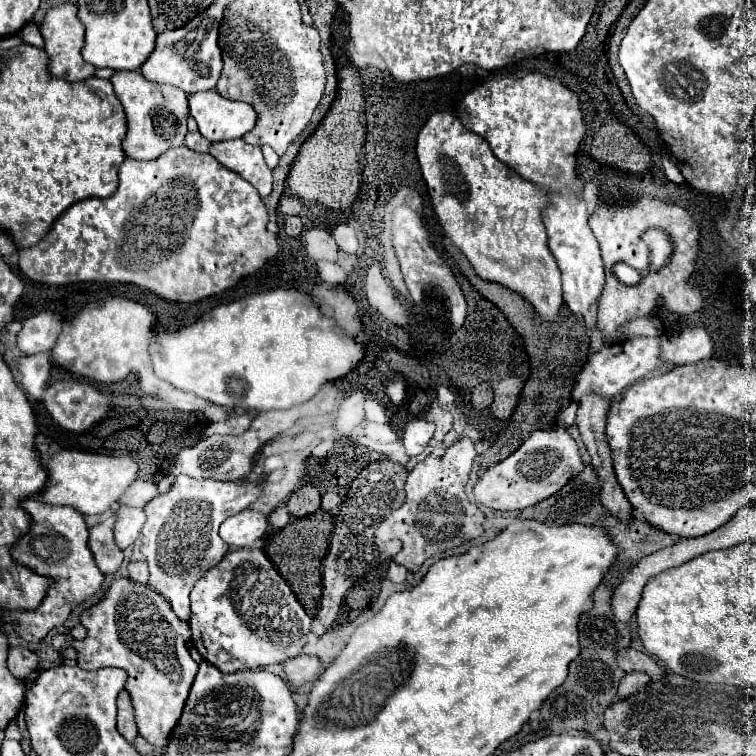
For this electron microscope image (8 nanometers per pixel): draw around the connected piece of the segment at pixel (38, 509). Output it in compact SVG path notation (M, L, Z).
M28 497L22 501L24 511L30 515L30 529L24 533L18 541L18 545L12 547L12 557L20 565L34 569L34 573L50 577L54 585L48 587L42 603L34 611L6 611L2 613L2 619L6 623L16 625L16 633L30 643L38 643L46 637L46 633L62 625L70 611L82 603L84 599L96 595L100 591L104 577L100 569L96 567L96 561L88 549L88 527L84 523L84 517L72 509L72 507L58 507L58 505L44 505L36 497Z

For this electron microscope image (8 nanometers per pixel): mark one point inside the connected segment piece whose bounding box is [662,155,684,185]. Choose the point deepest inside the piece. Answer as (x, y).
(672, 172)

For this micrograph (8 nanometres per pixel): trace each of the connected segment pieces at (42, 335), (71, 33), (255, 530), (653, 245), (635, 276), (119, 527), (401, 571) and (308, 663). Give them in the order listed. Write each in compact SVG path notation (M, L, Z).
M42 311L36 317L30 317L22 323L20 333L16 335L16 345L24 355L48 353L54 347L60 329L62 321L58 319L58 315Z
M66 1L52 7L40 25L40 33L44 37L44 51L48 53L48 59L50 59L48 61L50 75L66 79L66 81L82 81L94 75L94 67L86 63L80 55L80 49L84 47L84 25L76 17L74 1Z
M244 509L244 511L228 517L220 525L220 537L232 549L240 549L240 547L250 547L256 539L264 537L266 529L268 529L266 515L252 511L252 509Z
M648 229L644 233L644 241L650 247L650 265L648 267L652 271L658 271L664 263L670 261L672 253L674 253L672 239L668 239L668 235L664 231L656 231L656 235L654 235L654 229Z
M617 263L613 268L616 277L627 285L635 285L640 279L640 273L625 263Z
M118 507L116 509L116 523L112 527L116 545L120 549L126 549L128 545L132 545L138 539L144 521L146 521L146 515L144 515L142 509L138 509L138 507Z
M390 563L390 567L388 567L388 579L392 581L392 583L404 583L406 581L406 575L408 575L408 571L406 571L406 567L402 567L402 565L398 565L398 563Z
M300 655L284 663L286 681L290 681L292 689L300 689L306 683L312 683L320 675L320 671L322 671L322 665L318 657L310 657L310 655Z

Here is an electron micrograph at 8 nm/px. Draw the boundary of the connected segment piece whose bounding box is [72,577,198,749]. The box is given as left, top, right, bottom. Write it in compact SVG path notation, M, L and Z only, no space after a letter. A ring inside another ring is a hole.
M114 577L106 595L88 611L80 613L80 623L86 627L86 637L72 641L78 653L78 665L82 669L124 669L128 673L126 689L136 711L138 731L156 749L164 749L182 715L198 671L198 663L190 657L186 647L190 625L178 619L170 603L150 585L136 583L128 577Z

